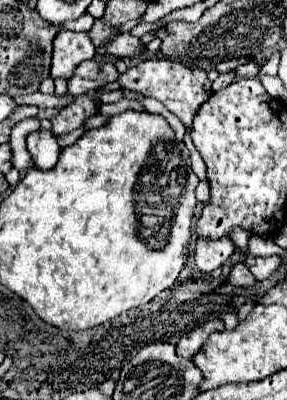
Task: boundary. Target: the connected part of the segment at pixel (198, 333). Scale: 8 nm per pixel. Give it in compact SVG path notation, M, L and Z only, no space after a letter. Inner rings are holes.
M213 319L213 321L207 321L205 325L193 329L191 333L187 333L185 337L181 337L181 341L177 343L177 351L179 351L179 357L183 359L193 359L193 355L197 355L201 351L201 347L205 345L205 341L209 339L211 333L215 331L223 331L225 325L221 319Z

